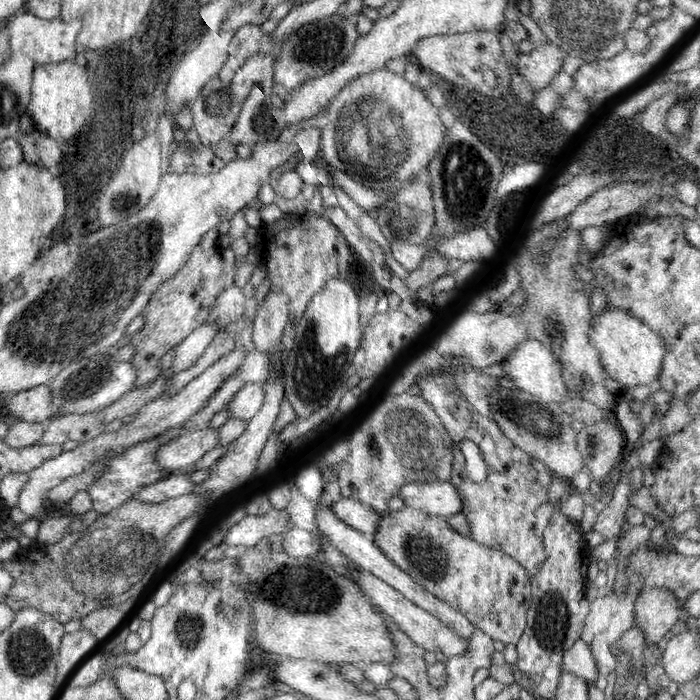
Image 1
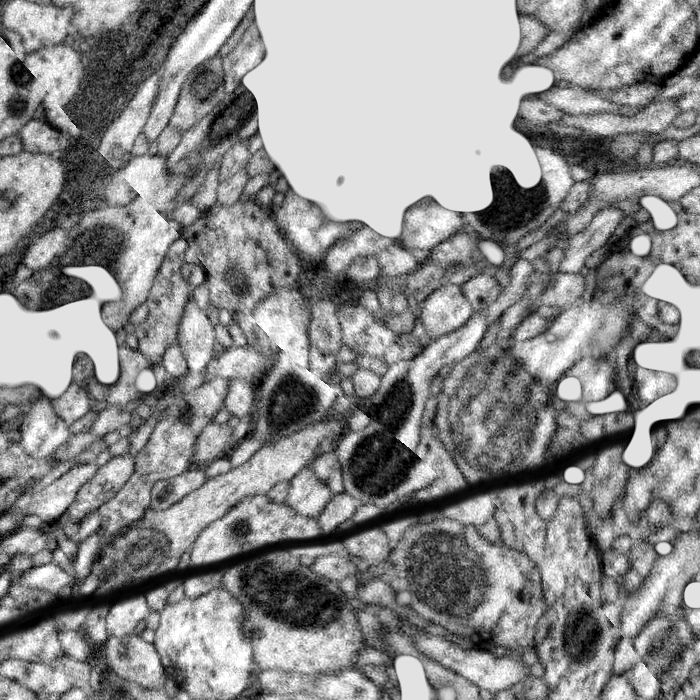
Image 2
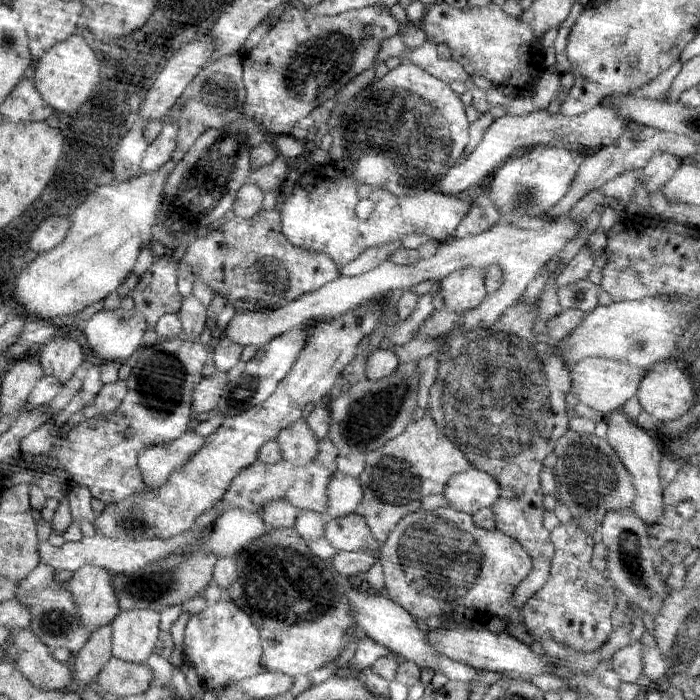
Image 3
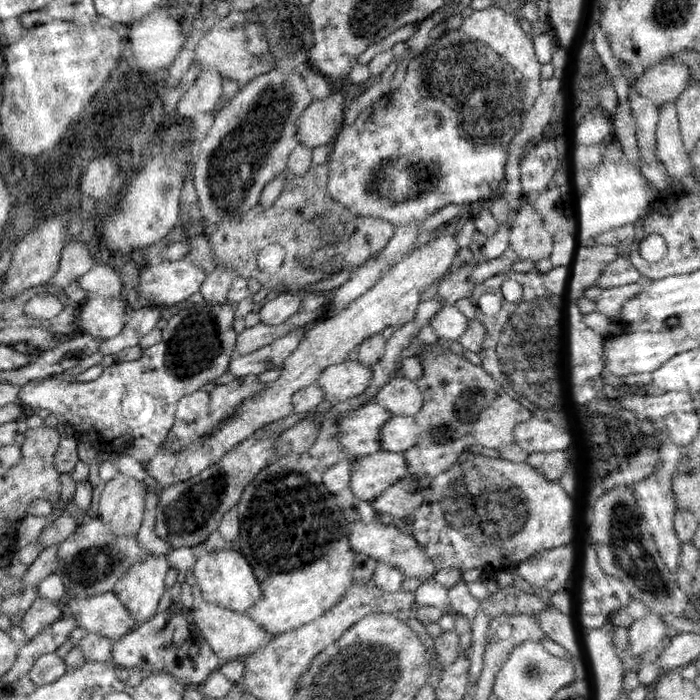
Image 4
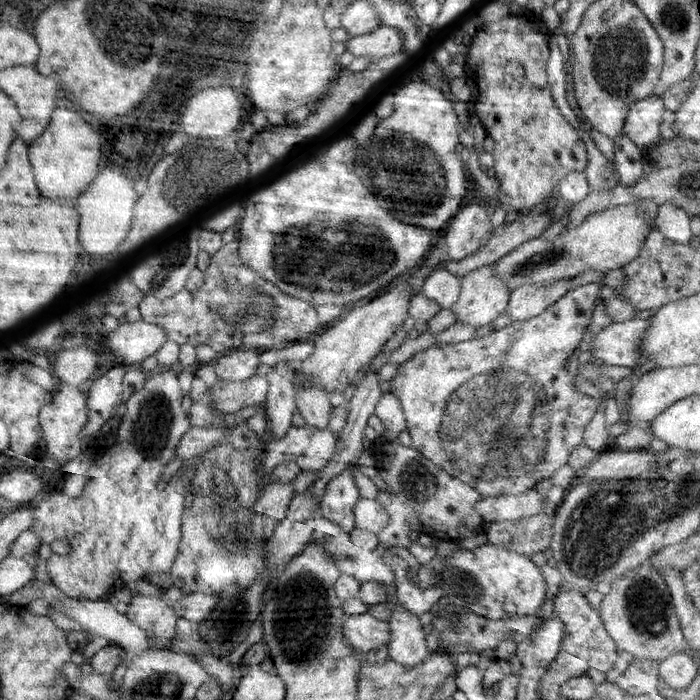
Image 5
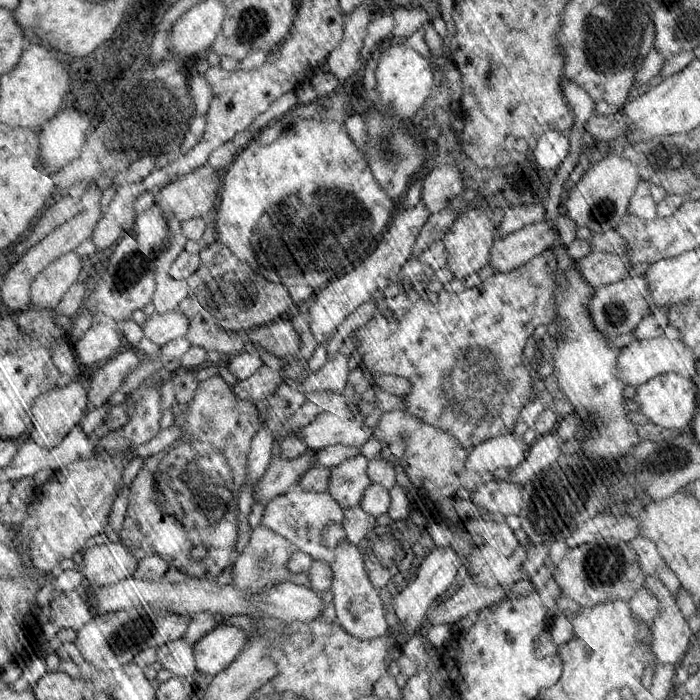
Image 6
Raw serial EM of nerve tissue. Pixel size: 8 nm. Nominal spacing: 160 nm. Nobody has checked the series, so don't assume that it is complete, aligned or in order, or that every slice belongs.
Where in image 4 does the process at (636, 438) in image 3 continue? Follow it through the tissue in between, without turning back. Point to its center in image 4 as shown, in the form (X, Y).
(655, 496)

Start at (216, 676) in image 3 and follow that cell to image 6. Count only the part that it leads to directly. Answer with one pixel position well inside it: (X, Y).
(215, 652)

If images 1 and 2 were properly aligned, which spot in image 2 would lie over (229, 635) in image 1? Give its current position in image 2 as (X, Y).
(238, 643)

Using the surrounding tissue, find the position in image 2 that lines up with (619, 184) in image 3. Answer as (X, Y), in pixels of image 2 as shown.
(621, 179)

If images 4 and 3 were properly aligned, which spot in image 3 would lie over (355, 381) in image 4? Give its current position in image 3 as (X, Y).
(319, 430)

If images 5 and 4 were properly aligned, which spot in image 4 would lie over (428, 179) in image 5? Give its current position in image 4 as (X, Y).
(506, 97)

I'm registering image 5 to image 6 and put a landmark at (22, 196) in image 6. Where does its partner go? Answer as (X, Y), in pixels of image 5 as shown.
(52, 262)

